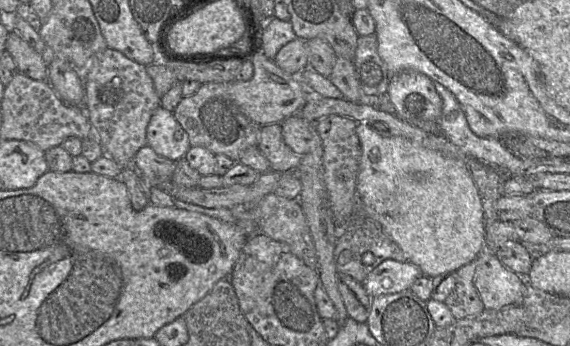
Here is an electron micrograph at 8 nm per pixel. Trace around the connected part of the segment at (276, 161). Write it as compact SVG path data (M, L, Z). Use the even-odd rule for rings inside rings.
M281 123L261 127L257 148L269 161L270 170L277 172L294 172L301 158L284 142Z

